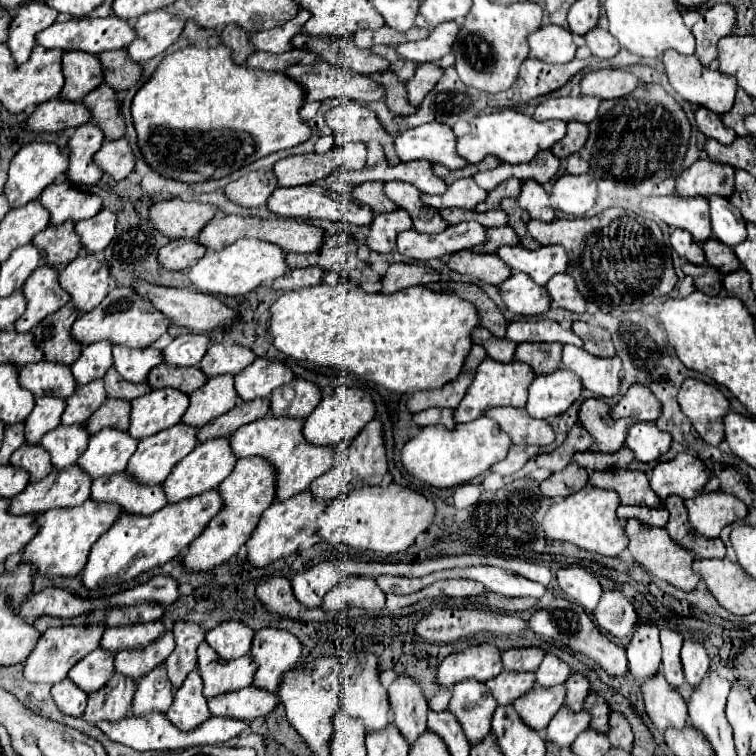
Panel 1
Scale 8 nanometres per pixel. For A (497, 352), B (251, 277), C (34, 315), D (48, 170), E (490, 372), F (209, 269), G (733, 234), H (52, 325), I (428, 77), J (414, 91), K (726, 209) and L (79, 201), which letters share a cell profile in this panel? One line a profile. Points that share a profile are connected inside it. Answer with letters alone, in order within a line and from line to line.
A
B F
C
D
E
G K
H
I J
L

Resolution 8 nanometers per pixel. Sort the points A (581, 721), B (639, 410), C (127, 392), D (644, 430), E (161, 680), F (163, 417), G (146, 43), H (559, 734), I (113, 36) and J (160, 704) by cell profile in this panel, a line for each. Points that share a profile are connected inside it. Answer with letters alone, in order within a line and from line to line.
A H
B
C
D
E J
F
G
I

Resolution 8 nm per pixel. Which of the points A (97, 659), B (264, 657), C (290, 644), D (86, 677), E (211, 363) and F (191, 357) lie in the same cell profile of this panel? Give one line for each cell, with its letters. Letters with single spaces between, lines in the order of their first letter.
A D
B C
E
F

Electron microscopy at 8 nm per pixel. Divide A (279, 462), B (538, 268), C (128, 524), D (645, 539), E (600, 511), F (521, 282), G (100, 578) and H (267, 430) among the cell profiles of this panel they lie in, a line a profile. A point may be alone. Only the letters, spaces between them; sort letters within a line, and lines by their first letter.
A H
B
C G
D
E
F

